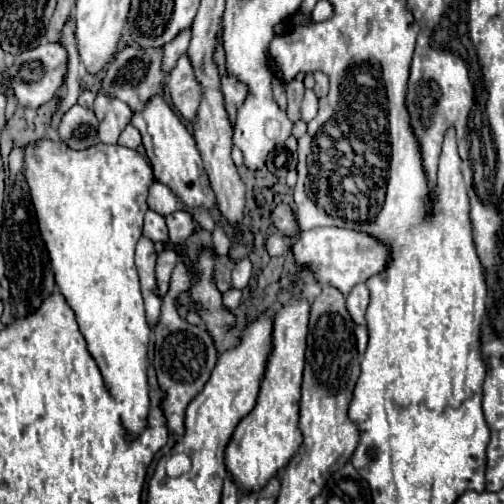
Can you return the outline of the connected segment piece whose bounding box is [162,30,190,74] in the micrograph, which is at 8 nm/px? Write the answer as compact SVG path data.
M184 30L184 32L178 34L170 44L166 44L166 46L162 48L162 70L164 70L166 74L172 72L172 68L174 68L176 62L178 62L178 58L186 52L188 42L190 42L190 30Z

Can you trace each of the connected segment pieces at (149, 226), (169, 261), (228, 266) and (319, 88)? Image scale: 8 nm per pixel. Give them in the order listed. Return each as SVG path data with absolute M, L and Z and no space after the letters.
M148 210L146 212L146 218L144 218L144 232L142 232L146 238L150 238L152 242L162 242L166 244L168 242L168 228L166 228L166 222L164 222L164 216Z
M162 250L162 252L158 254L158 262L156 262L156 282L158 282L156 294L158 294L160 298L164 298L166 292L168 292L170 274L172 274L176 262L178 262L178 258L176 258L174 250Z
M228 256L216 258L216 262L214 262L214 282L216 282L216 288L220 292L226 292L228 288L232 288L232 284L230 284L232 268L234 268L234 262Z
M312 72L312 76L314 76L314 80L316 80L316 86L314 86L316 96L318 96L318 98L326 96L326 94L328 94L328 78L326 78L326 74L322 74L322 72Z

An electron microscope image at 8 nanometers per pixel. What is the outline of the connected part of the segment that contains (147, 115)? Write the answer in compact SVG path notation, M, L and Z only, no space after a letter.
M162 96L150 98L142 110L132 114L132 124L142 134L142 144L152 164L156 180L172 188L186 206L202 206L206 210L212 210L216 196L214 196L214 190L210 188L208 174L202 166L202 158L196 150L194 138L186 130L186 126L180 122L180 118L174 114L174 110L166 104L166 100Z

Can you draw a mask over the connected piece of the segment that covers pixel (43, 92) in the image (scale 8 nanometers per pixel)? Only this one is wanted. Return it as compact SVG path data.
M44 42L38 48L16 56L12 68L8 70L8 80L18 104L24 108L40 108L48 100L52 100L58 88L62 86L62 78L66 76L66 64L68 64L66 50L60 44L50 42Z

